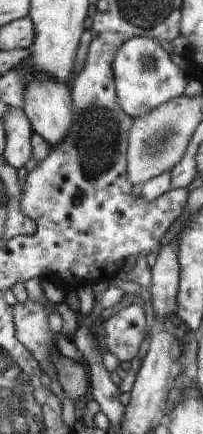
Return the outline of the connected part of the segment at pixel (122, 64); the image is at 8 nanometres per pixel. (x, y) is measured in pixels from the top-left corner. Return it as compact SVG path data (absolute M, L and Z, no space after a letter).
M140 36L127 39L118 46L116 57L112 61L114 81L121 108L131 117L150 111L169 99L181 96L186 87L186 75L178 69L166 49L157 39Z

